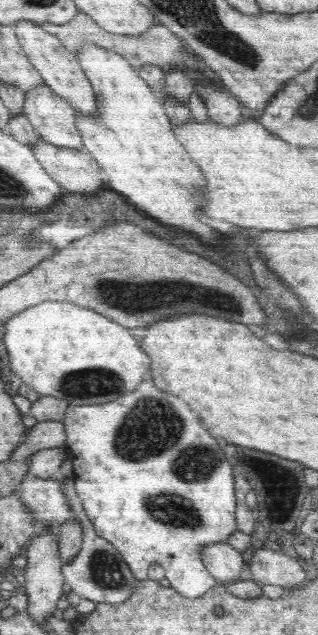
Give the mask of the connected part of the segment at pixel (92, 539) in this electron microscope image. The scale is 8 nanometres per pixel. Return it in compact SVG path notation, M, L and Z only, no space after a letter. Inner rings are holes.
M65 477L62 481L63 494L71 514L83 528L83 542L79 552L70 560L63 563L62 573L64 580L72 591L87 600L95 603L119 604L130 599L135 584L139 581L134 577L121 553L109 541L102 539L95 531L93 523L87 518L81 499L77 495L72 477Z

